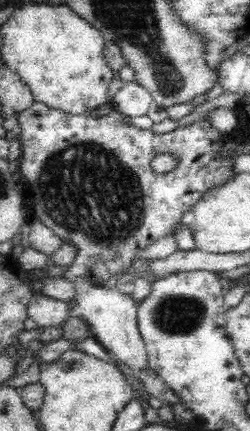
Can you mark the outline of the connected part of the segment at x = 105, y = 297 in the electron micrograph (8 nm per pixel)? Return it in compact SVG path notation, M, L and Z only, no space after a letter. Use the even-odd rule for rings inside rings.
M81 285L77 287L77 309L79 313L73 313L71 317L83 319L89 325L89 331L111 353L113 361L119 361L121 365L125 363L133 371L141 371L149 367L147 347L145 347L145 341L139 329L139 321L137 321L139 307L131 295L123 293L121 289L103 289L99 285L95 287Z

